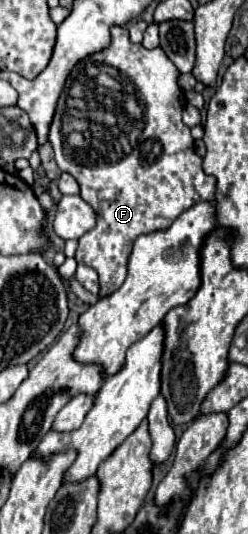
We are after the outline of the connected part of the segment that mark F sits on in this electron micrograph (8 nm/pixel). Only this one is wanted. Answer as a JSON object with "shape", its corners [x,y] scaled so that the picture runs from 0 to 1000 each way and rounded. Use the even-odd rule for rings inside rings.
{"shape":[[[452,49],[444,64],[444,86],[331,112],[274,142],[194,255],[226,288],[234,315],[315,337],[323,367],[387,393],[387,423],[315,449],[306,487],[371,498],[395,509],[403,558],[452,551],[500,528],[508,491],[556,442],[685,427],[702,412],[758,390],[790,386],[798,378],[855,378],[871,360],[871,337],[823,326],[815,296],[782,281],[782,258],[766,255],[766,240],[734,228],[750,184],[718,161],[718,127],[694,120],[694,112],[677,112],[653,90],[597,94],[573,82],[524,79],[508,49]],[[347,116],[460,124],[492,139],[508,139],[532,157],[371,157],[411,169],[347,172],[347,157],[306,157]]]}

